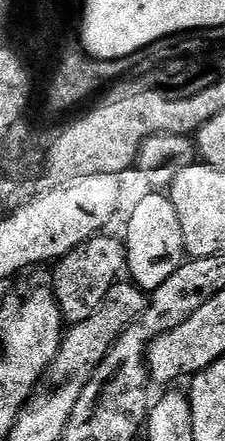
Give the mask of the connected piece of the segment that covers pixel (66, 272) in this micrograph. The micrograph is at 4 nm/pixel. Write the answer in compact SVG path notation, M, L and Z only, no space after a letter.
M111 233L94 235L89 241L77 245L64 259L54 264L53 290L63 318L74 325L85 321L105 301L109 289L124 274L127 266L127 248L122 238L114 239Z

